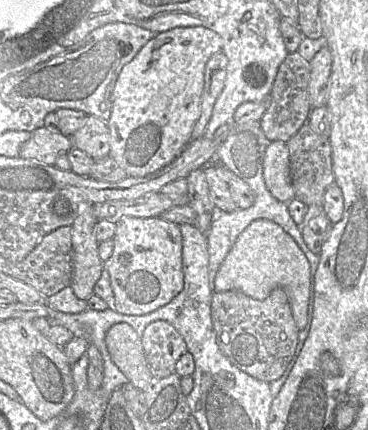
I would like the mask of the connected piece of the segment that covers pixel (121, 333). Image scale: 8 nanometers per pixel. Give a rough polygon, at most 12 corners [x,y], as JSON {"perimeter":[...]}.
{"perimeter":[[125,322],[105,335],[111,360],[132,386],[152,379],[141,337]]}

